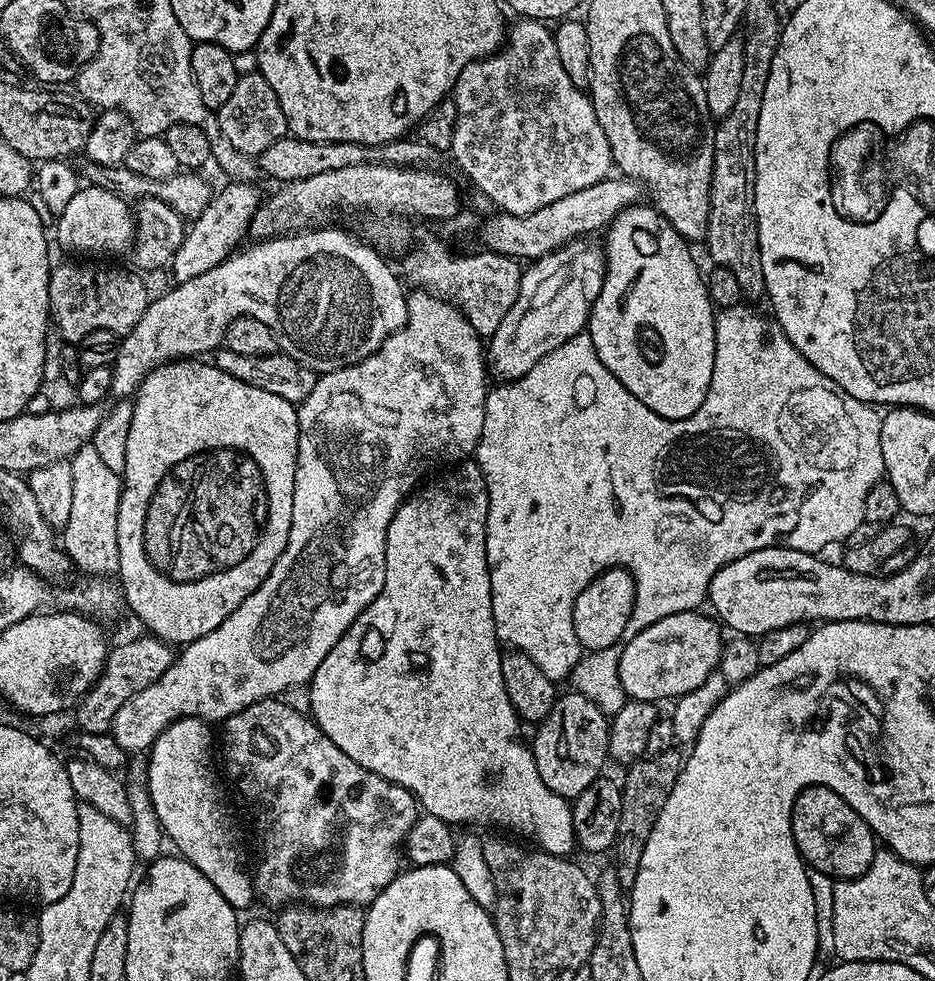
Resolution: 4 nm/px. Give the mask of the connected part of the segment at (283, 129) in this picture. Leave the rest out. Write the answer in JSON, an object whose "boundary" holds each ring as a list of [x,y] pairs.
{"boundary":[[[259,72],[243,73],[230,100],[222,102],[222,106],[215,109],[215,114],[220,127],[220,135],[224,136],[240,153],[246,153],[253,158],[259,157],[259,154],[267,147],[289,135],[288,123],[281,102],[274,88],[270,86],[270,82],[267,82]]]}

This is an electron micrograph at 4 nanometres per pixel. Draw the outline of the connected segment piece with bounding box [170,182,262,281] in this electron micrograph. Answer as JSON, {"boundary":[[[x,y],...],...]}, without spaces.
{"boundary":[[[228,182],[221,192],[219,189],[215,193],[212,203],[206,206],[203,214],[191,221],[190,227],[185,231],[182,246],[178,246],[178,254],[170,265],[170,272],[176,275],[177,281],[198,278],[198,274],[206,274],[206,270],[229,259],[241,247],[240,239],[249,235],[251,220],[262,203],[262,197],[256,186],[252,182]]]}

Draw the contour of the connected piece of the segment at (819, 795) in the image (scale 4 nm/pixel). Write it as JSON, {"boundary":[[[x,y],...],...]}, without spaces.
{"boundary":[[[815,784],[798,794],[792,807],[792,833],[803,863],[836,880],[852,880],[866,874],[878,851],[877,837],[863,815],[845,797],[822,784]]]}

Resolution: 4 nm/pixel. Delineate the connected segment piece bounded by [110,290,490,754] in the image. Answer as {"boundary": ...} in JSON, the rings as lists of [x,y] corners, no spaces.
{"boundary":[[[423,290],[413,291],[408,296],[408,320],[370,358],[358,362],[349,368],[343,368],[337,372],[329,372],[321,375],[317,379],[316,386],[310,398],[306,398],[304,403],[299,405],[298,415],[300,418],[300,445],[298,446],[298,462],[296,463],[296,481],[294,482],[294,514],[292,515],[292,529],[290,538],[278,558],[278,562],[270,570],[268,577],[258,586],[256,592],[252,592],[218,626],[202,638],[181,647],[178,657],[173,661],[170,670],[158,678],[158,682],[150,682],[142,694],[136,694],[118,710],[110,729],[110,736],[116,739],[116,744],[127,754],[144,754],[151,749],[162,733],[180,719],[181,716],[193,716],[199,720],[209,722],[223,722],[229,720],[234,714],[246,710],[246,706],[254,706],[263,700],[283,697],[285,692],[292,688],[299,688],[307,685],[312,677],[316,675],[318,669],[325,667],[324,660],[333,655],[336,650],[336,643],[344,636],[344,631],[355,622],[378,598],[378,594],[384,585],[386,578],[386,534],[390,522],[400,505],[408,499],[412,488],[427,472],[435,470],[439,464],[455,466],[471,457],[476,451],[482,438],[482,426],[486,418],[486,398],[490,391],[488,376],[490,368],[486,363],[485,341],[474,330],[463,311],[457,308],[451,300],[434,296],[431,292]]]}

